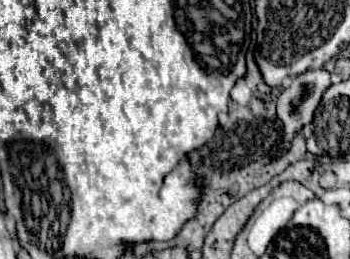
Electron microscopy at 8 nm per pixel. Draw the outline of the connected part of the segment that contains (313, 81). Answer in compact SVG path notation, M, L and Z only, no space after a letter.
M324 68L318 70L308 70L304 74L298 74L292 84L280 94L278 98L278 118L284 122L284 144L282 150L286 150L286 146L290 146L290 138L294 138L294 134L306 126L308 122L312 122L314 110L320 104L320 98L324 94L324 90L330 86L330 74Z

